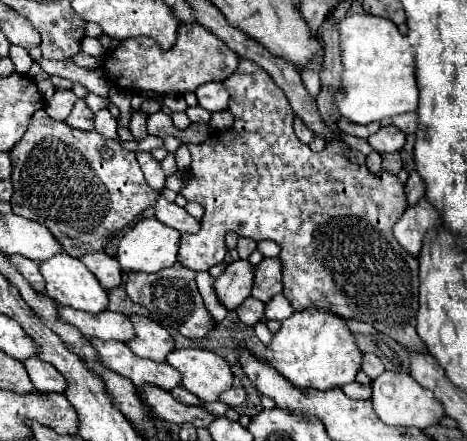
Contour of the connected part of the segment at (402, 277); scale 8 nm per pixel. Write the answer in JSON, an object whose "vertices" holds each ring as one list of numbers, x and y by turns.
{"vertices":[[240,60,236,72,224,80,224,86,230,92,228,110,234,114,232,128,220,134,218,143,214,145,206,145,205,142,188,144,192,154,188,172,190,178,180,194,188,202,200,204,204,208,204,216,200,220,200,232,180,236,178,262,196,272,210,270,212,266,224,262,224,234,228,230,256,242,274,240,282,248,280,260,284,296,294,310,330,310,342,318,368,322,378,332,388,334,404,346,414,344,414,348,426,350,414,330,418,312,418,260,406,254,392,236,394,222,406,210,404,184,394,174,380,172,374,176,366,166,350,162,346,154,350,152,350,146,342,140,328,142,324,152,312,152,310,146,298,142,292,128,294,112,284,92,258,64]]}

